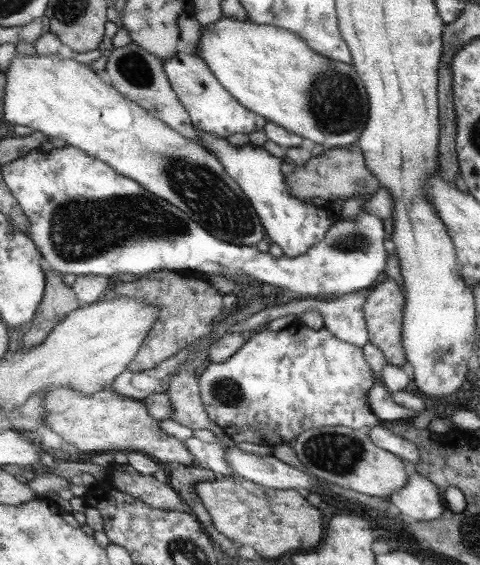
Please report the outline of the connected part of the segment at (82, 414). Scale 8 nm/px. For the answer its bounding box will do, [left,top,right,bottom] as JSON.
[42,385,195,467]

